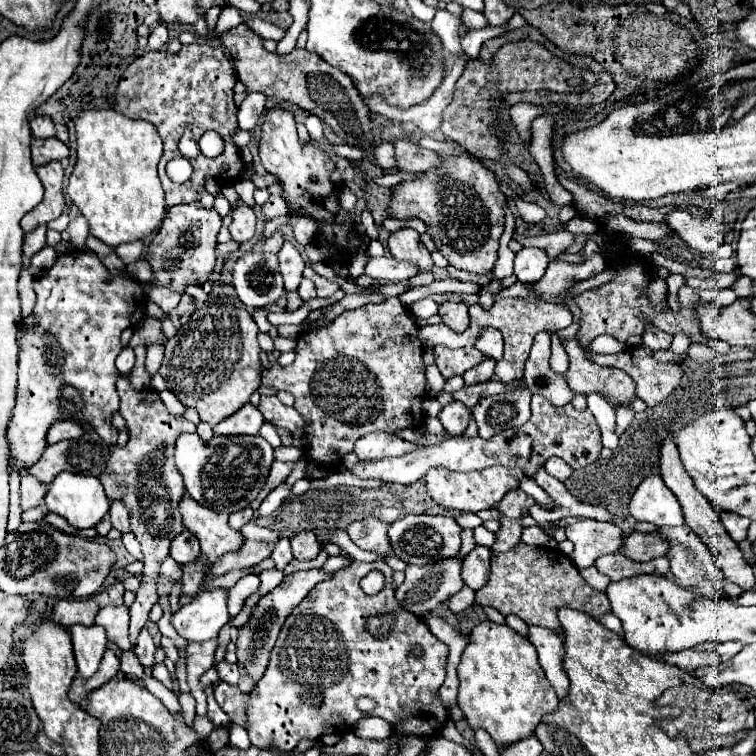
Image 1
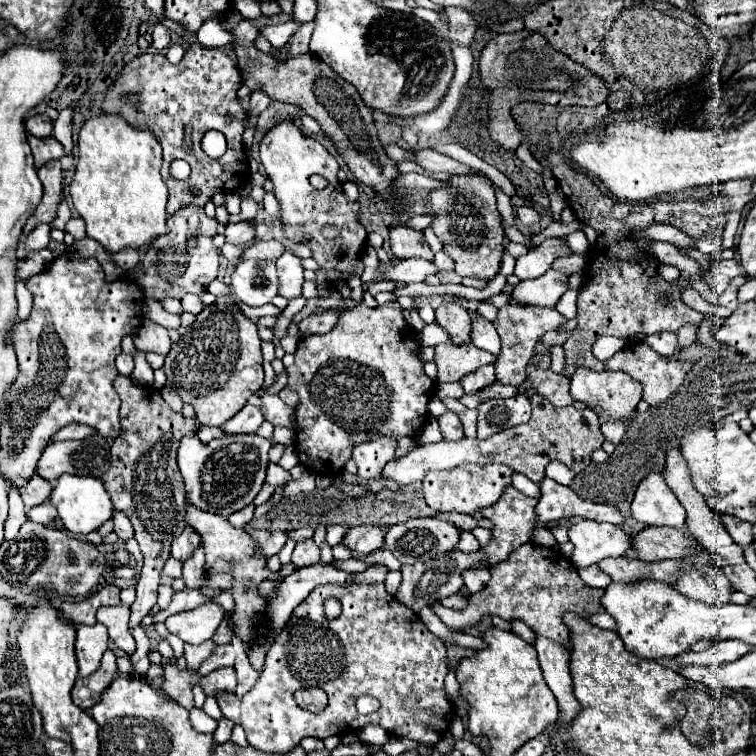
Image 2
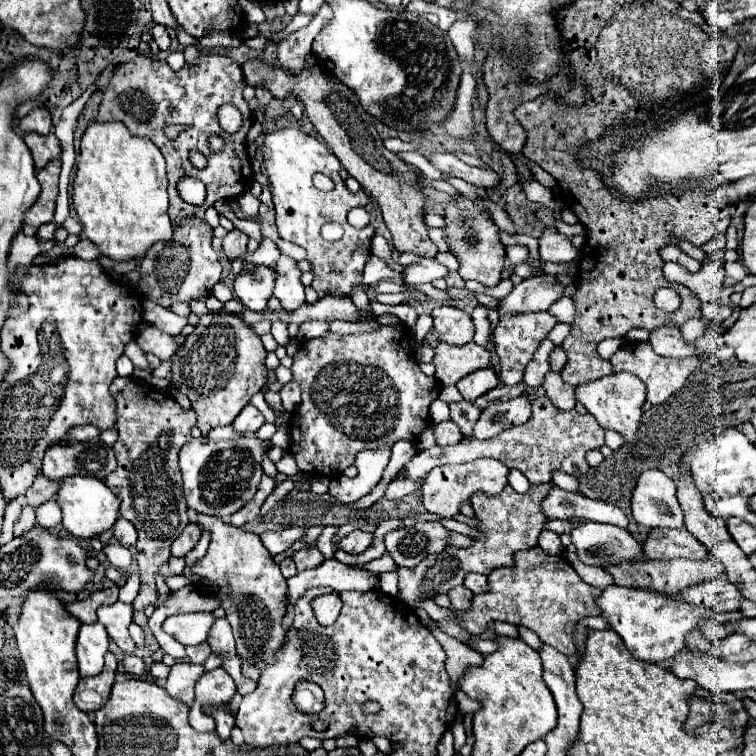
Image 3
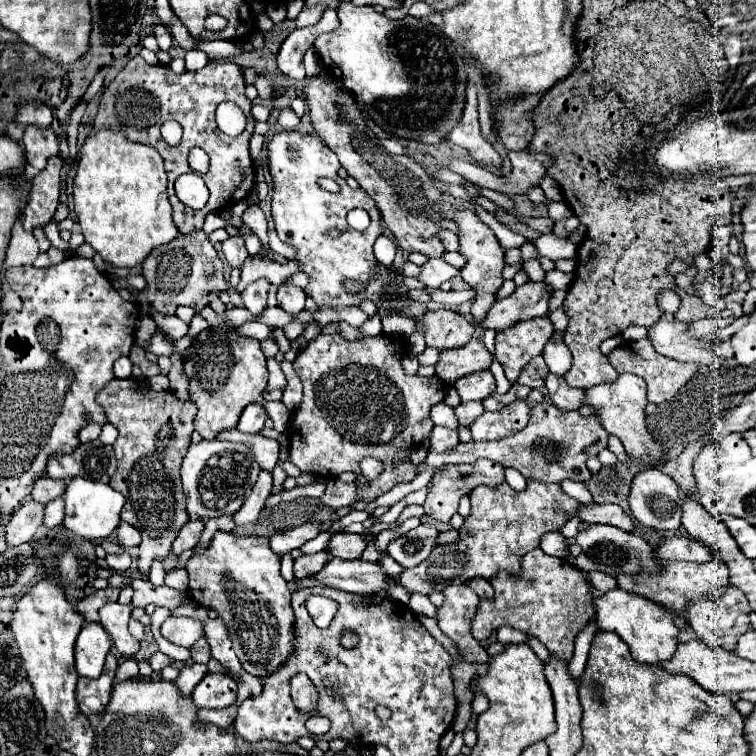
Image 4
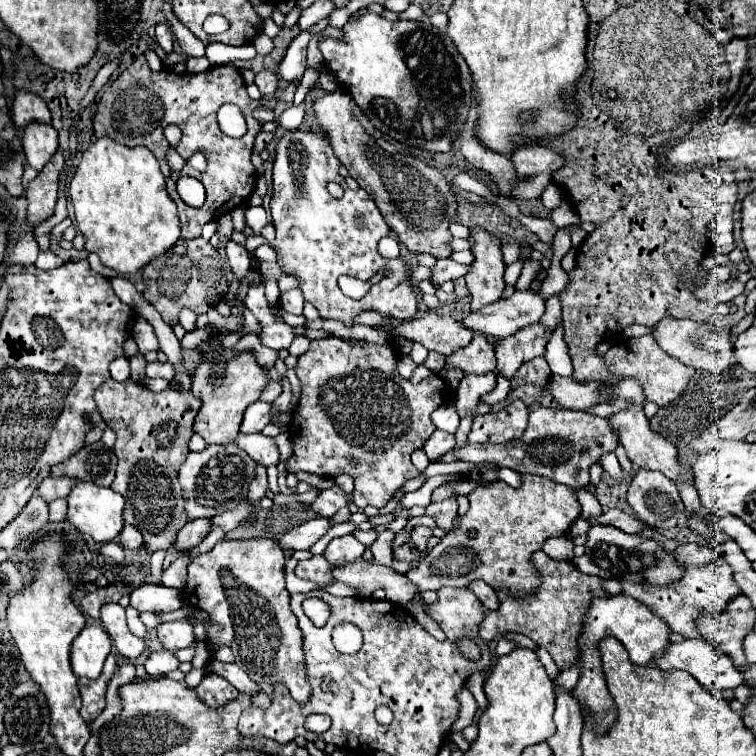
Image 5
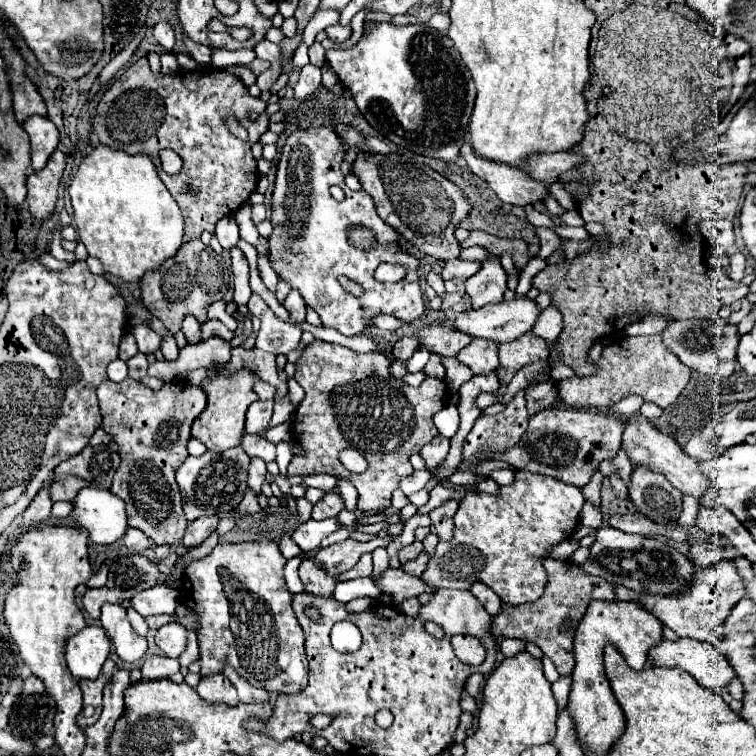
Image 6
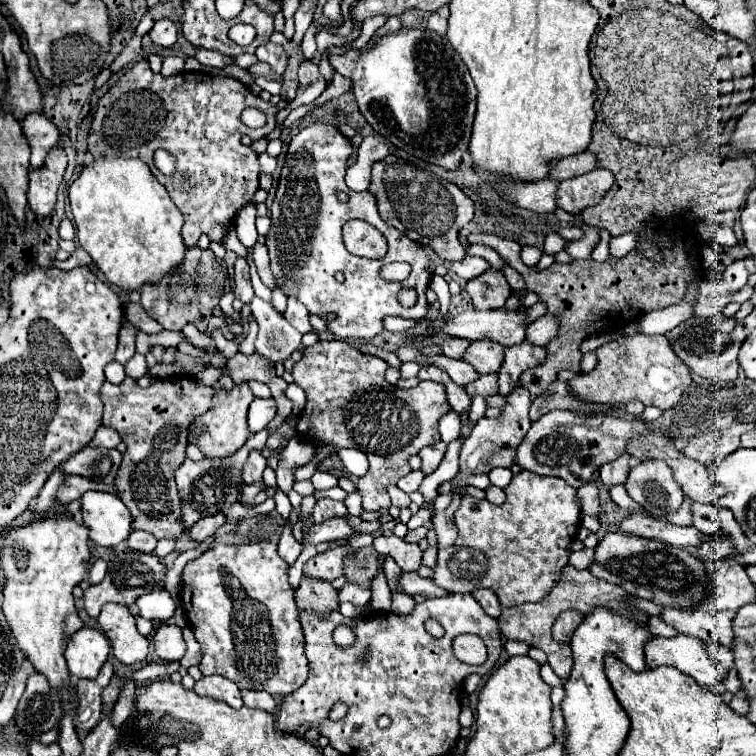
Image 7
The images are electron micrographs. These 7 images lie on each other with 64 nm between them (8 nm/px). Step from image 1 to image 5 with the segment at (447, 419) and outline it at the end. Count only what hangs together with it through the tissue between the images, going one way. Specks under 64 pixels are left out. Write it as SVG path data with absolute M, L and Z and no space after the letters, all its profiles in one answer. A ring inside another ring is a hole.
M436 430L430 440L424 444L424 452L426 456L430 458L430 462L436 462L438 458L442 458L448 450L454 448L454 436L448 434L448 432L442 432L442 430Z

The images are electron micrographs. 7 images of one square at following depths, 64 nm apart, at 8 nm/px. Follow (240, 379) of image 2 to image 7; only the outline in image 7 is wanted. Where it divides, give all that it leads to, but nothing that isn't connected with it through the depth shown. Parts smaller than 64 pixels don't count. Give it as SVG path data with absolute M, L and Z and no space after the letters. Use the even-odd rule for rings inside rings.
M248 384L234 386L232 392L216 392L212 408L204 416L198 416L194 420L194 424L190 424L188 442L198 444L198 448L202 450L202 454L206 458L228 458L228 456L232 456L236 450L240 450L246 444L246 440L250 436L250 430L246 424L246 412L248 412L248 406L252 400L254 400L254 394L250 392ZM196 426L200 430L198 438L196 438Z

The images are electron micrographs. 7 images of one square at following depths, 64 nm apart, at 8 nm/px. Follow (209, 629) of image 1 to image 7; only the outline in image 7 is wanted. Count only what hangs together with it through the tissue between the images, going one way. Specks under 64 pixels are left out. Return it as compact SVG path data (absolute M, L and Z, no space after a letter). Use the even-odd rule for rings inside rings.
M162 624L154 634L154 654L162 662L176 662L186 652L186 642L182 638L182 630L178 626Z

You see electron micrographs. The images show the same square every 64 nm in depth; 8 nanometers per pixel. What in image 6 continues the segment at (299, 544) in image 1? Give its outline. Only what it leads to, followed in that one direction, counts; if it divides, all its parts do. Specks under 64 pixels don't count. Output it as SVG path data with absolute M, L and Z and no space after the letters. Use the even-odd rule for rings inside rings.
M304 560L300 566L300 580L304 584L306 594L314 594L320 598L332 598L336 580L328 576L322 568L316 568L314 560Z

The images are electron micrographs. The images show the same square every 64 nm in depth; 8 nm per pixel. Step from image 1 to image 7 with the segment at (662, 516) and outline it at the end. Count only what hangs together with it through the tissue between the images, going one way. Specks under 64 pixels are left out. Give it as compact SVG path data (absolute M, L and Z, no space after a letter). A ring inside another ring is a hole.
M642 460L630 468L626 490L650 516L660 518L680 508L684 494L672 476L672 468L662 460Z

